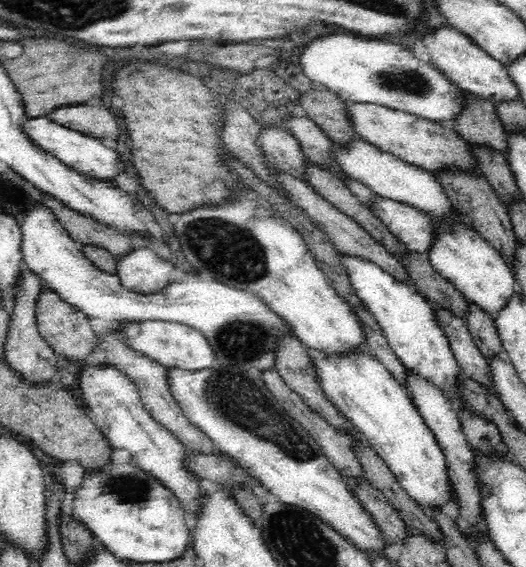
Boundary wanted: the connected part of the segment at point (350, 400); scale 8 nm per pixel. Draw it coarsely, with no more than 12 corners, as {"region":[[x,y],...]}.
{"region":[[313,352],[321,387],[427,513],[454,490],[406,387],[365,352]]}

